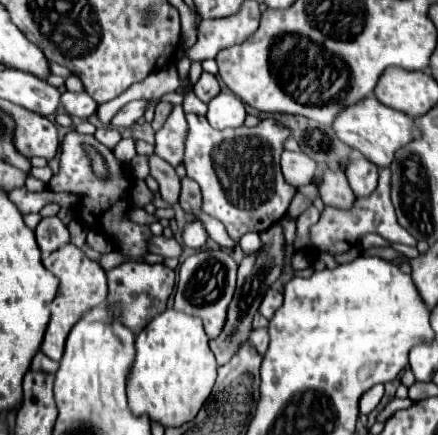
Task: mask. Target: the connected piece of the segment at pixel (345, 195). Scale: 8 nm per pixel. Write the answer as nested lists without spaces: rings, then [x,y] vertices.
[[[329,168],[323,174],[323,178],[319,180],[319,192],[321,192],[321,200],[333,208],[349,210],[355,202],[355,194],[347,182],[347,176],[339,170]]]

